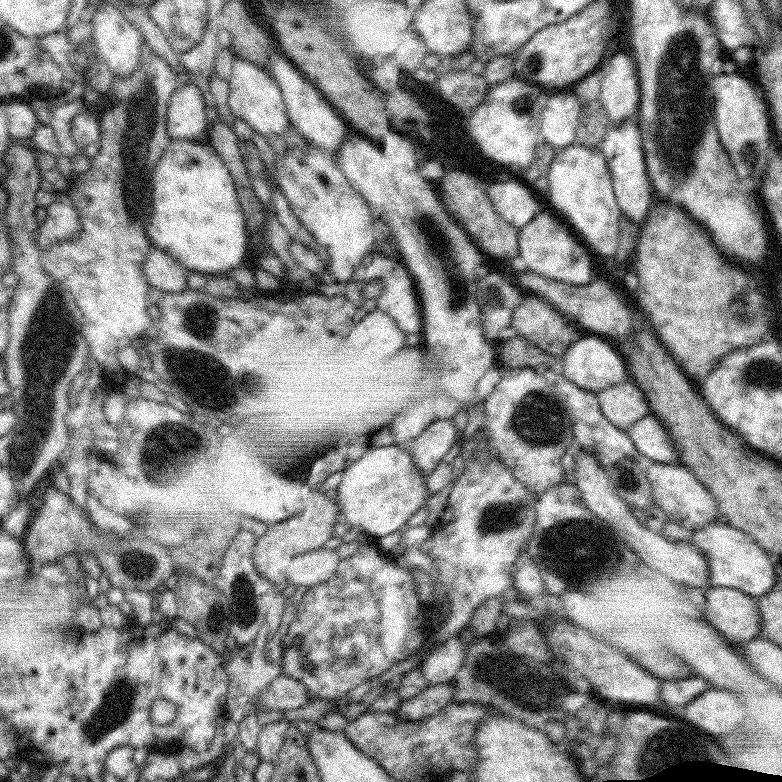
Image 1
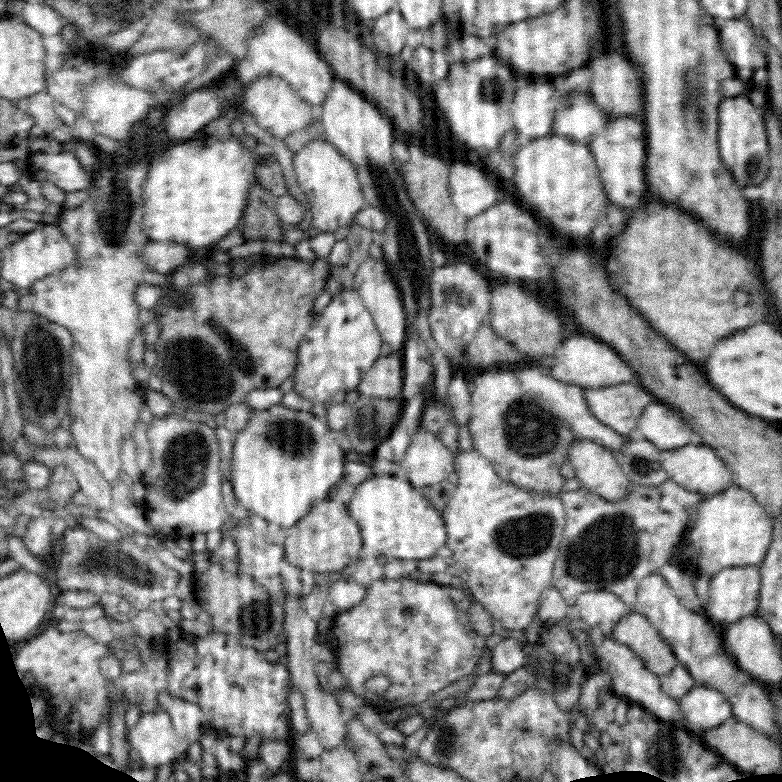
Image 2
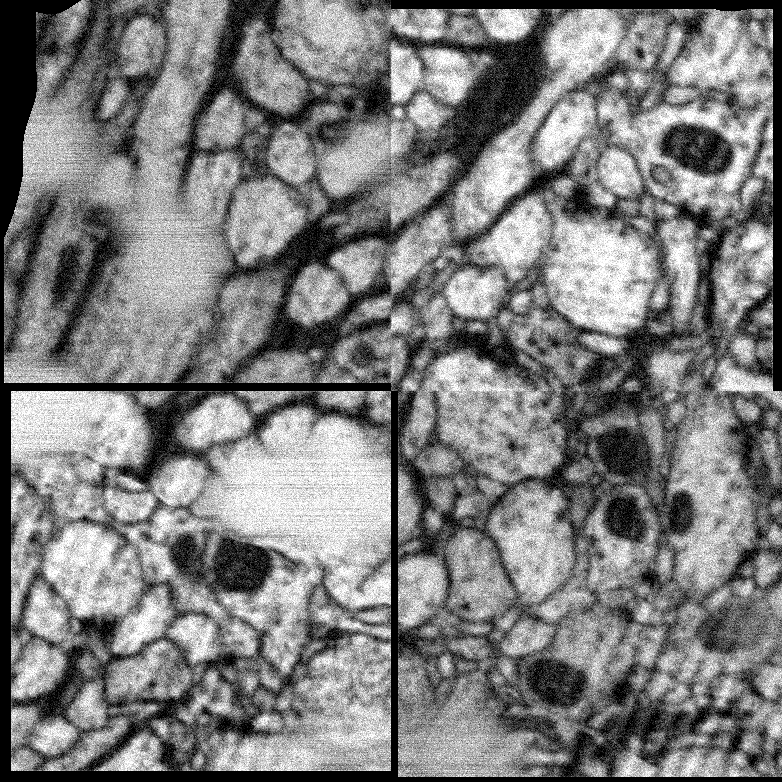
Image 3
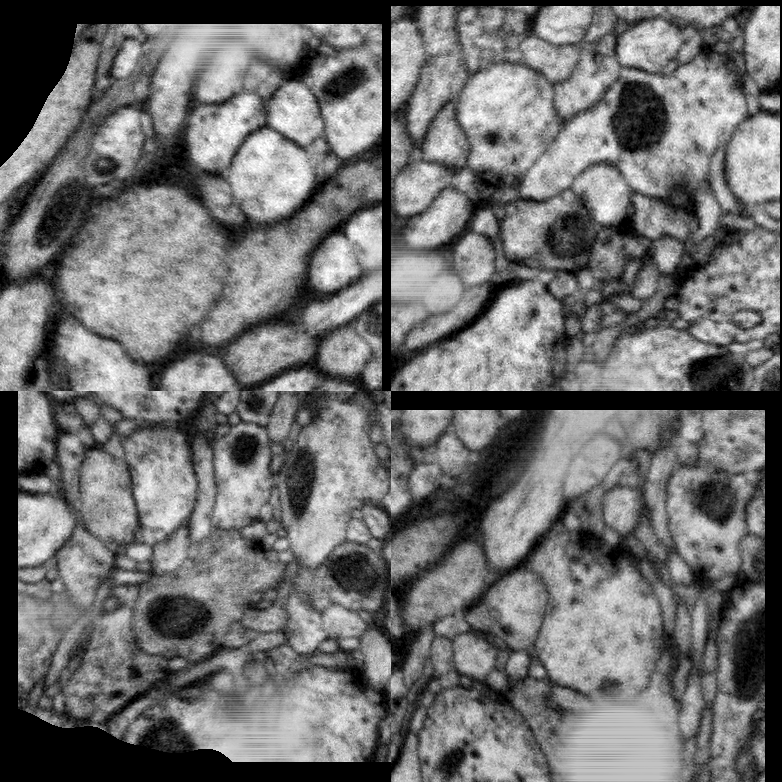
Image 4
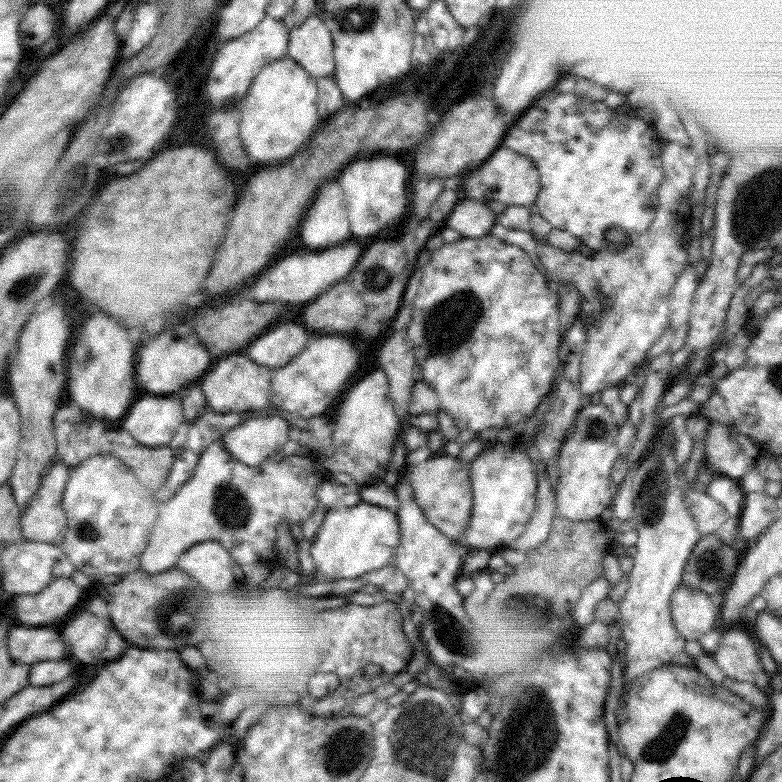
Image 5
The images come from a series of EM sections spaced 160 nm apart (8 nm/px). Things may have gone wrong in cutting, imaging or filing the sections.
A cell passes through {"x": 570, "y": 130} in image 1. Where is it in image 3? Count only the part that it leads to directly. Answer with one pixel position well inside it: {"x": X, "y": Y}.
{"x": 290, "y": 155}

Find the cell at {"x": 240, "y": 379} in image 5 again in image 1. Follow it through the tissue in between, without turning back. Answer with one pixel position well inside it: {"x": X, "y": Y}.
{"x": 621, "y": 406}

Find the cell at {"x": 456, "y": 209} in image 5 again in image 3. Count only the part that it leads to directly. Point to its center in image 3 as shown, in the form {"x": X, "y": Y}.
{"x": 472, "y": 293}

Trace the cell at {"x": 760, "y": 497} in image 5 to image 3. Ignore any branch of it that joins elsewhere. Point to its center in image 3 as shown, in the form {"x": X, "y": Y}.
{"x": 780, "y": 599}

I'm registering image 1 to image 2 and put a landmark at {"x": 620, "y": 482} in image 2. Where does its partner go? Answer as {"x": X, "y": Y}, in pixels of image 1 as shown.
{"x": 605, "y": 484}

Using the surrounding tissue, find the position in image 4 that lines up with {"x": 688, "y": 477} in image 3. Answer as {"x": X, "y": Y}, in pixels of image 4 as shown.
{"x": 316, "y": 425}

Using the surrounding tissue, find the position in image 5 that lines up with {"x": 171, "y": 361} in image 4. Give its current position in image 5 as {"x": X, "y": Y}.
{"x": 157, "y": 327}

